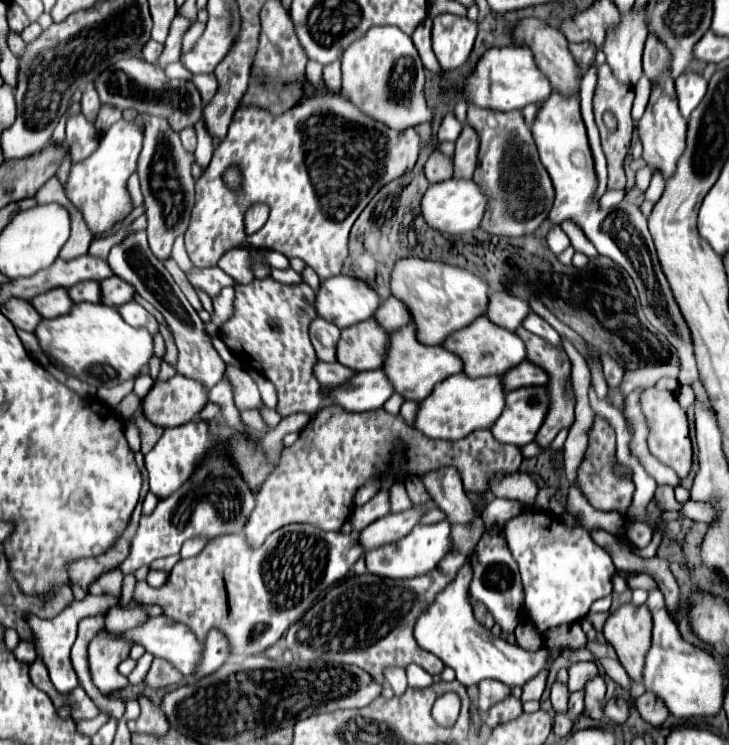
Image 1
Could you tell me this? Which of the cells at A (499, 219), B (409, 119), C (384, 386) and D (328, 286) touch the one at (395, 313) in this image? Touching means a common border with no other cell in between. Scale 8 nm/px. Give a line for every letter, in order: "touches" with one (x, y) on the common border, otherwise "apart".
A: apart
B: apart
C: apart
D: touches (377, 308)

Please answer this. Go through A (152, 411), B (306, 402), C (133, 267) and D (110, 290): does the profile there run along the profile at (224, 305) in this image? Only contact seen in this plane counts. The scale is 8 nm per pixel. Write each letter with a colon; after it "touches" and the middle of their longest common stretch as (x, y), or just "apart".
A: apart
B: touches (232, 313)
C: touches (206, 330)
D: apart

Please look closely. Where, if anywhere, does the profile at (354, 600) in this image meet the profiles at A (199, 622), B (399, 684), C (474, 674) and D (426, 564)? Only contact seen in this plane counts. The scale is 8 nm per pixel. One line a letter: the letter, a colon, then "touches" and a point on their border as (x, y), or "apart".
A: touches (313, 604)
B: touches (389, 666)
C: touches (426, 608)
D: touches (421, 574)

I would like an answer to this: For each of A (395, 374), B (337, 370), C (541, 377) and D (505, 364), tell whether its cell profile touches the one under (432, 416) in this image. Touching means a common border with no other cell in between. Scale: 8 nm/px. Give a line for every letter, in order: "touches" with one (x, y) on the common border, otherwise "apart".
A: touches (440, 382)
B: apart
C: touches (504, 384)
D: touches (481, 376)

